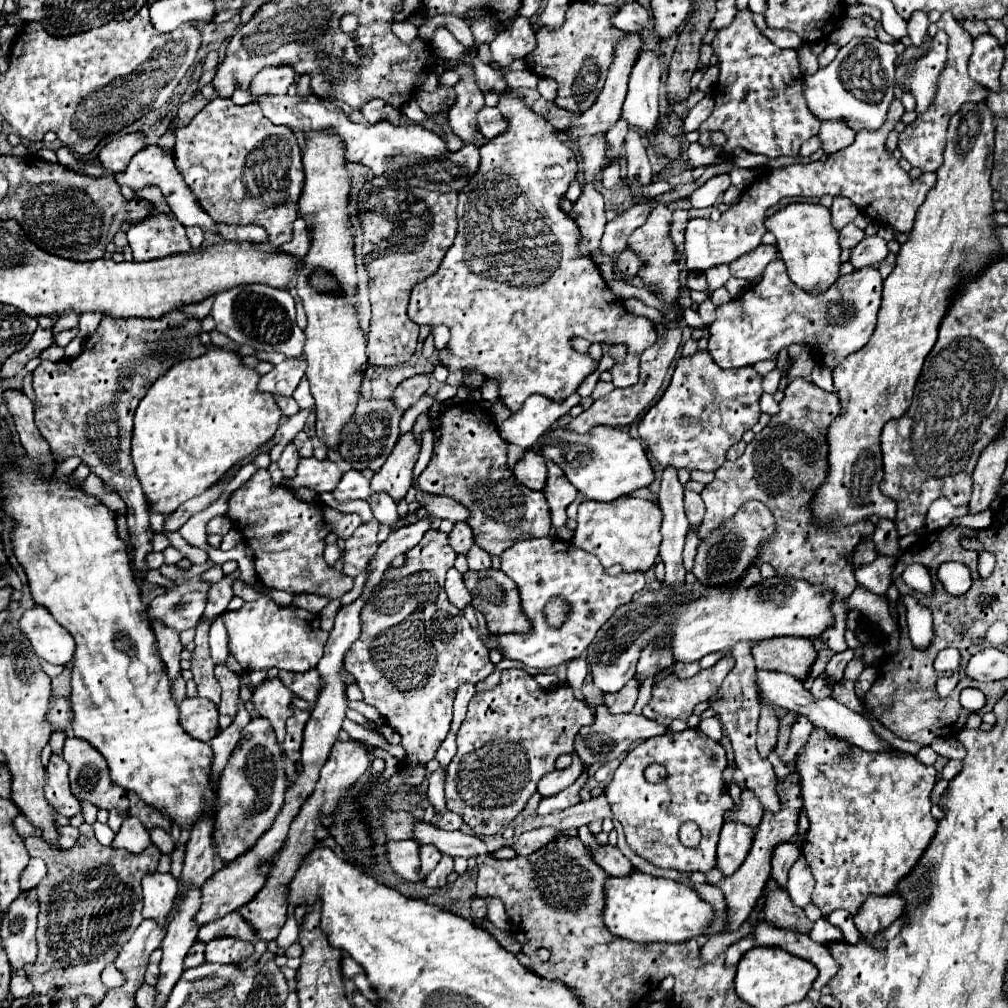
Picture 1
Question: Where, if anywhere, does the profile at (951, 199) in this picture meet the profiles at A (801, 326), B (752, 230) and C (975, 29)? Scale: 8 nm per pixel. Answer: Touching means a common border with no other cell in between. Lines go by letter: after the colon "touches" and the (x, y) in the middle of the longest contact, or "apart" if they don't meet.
A: touches (873, 331)
B: touches (923, 201)
C: apart

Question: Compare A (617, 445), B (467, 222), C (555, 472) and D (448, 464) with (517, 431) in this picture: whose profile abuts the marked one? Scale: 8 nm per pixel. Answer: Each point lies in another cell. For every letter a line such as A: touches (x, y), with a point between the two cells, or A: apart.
A: touches (545, 433)
B: touches (544, 396)
C: apart
D: touches (500, 435)

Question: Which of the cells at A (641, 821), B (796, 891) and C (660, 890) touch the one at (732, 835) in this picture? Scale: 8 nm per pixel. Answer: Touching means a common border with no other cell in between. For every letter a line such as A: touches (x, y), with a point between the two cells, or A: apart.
A: touches (718, 840)
B: apart
C: apart

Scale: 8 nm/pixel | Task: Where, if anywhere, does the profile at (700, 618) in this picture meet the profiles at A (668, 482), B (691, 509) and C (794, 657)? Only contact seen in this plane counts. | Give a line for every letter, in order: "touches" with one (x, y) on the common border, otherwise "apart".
A: touches (673, 585)
B: apart
C: touches (783, 636)

